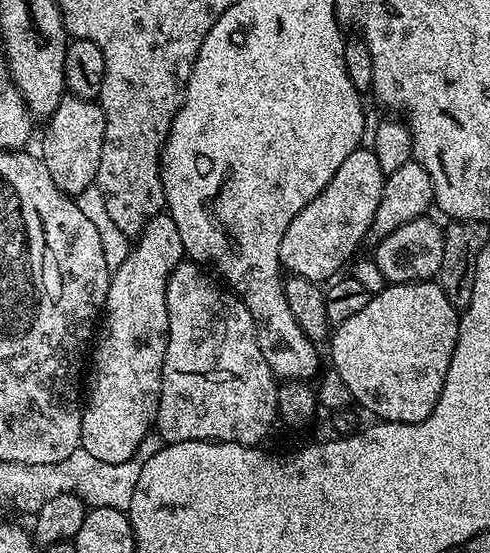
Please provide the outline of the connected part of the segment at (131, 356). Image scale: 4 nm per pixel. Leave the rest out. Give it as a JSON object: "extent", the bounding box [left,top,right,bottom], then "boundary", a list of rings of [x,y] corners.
{"extent":[81,214,184,462],"boundary":[[[162,214],[151,218],[147,226],[143,226],[140,236],[132,241],[123,266],[112,269],[103,319],[99,324],[101,345],[98,348],[96,345],[91,352],[93,381],[90,384],[88,381],[87,395],[84,397],[81,409],[81,447],[85,448],[92,457],[99,458],[101,462],[127,462],[139,449],[144,436],[154,427],[161,397],[161,375],[169,337],[167,282],[175,266],[182,263],[184,256],[183,238],[179,238],[179,229],[168,214]]]}

